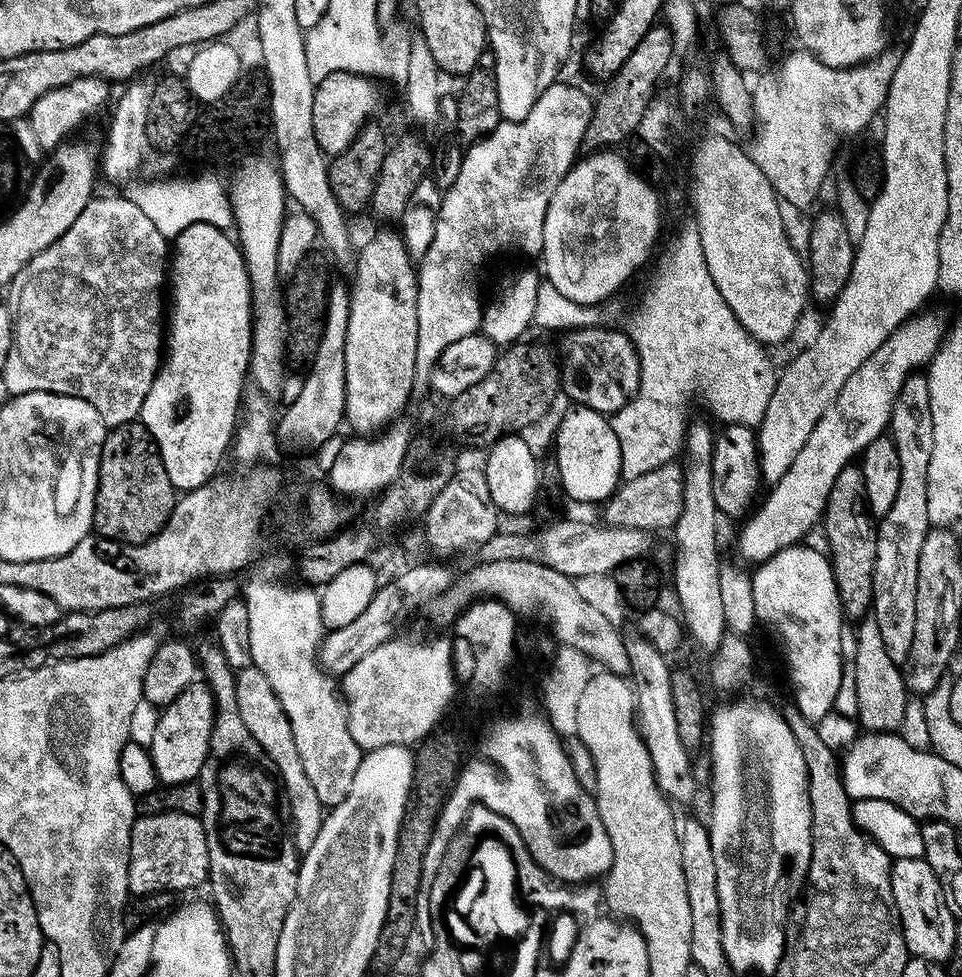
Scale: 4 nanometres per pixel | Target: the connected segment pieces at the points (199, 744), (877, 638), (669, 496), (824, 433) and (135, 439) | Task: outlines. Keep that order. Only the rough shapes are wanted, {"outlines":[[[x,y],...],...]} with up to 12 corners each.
{"outlines":[[[193,682],[162,708],[150,753],[161,785],[197,779],[216,699]],[[871,614],[855,625],[855,719],[896,732],[910,693]],[[664,464],[624,480],[603,523],[651,533],[682,513],[684,469]],[[921,311],[846,378],[736,540],[759,566],[821,523],[834,478],[885,435],[944,343]],[[139,422],[105,435],[93,529],[145,544],[178,490]]]}

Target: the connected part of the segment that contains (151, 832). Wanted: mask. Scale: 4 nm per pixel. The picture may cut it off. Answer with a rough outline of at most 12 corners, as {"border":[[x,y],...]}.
{"border":[[137,815],[128,891],[179,894],[208,880],[203,819]]}

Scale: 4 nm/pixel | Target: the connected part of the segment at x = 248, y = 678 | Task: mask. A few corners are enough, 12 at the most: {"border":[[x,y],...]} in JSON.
{"border":[[236,672],[236,709],[276,767],[296,851],[318,839],[318,798],[266,674]]}

